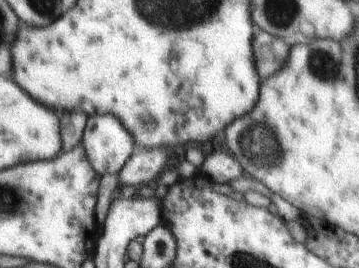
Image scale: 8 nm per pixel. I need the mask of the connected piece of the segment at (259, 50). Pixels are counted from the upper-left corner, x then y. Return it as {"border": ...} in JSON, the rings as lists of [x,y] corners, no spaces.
{"border":[[[256,29],[252,49],[256,55],[254,59],[258,75],[262,77],[270,77],[272,71],[280,69],[280,63],[286,59],[286,53],[290,53],[286,51],[286,43],[282,39],[276,39],[270,33],[264,33],[262,29]]]}

